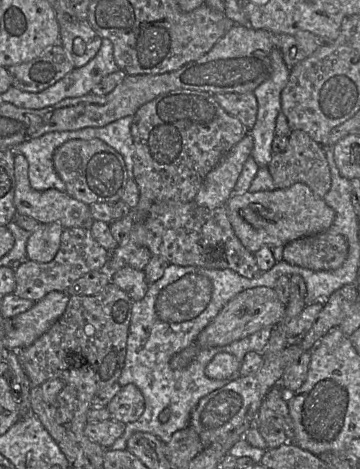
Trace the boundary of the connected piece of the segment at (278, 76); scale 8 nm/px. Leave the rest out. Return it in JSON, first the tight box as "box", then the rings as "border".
{"box":[248,48,291,167],"border":[[[278,48],[270,52],[270,63],[269,78],[253,91],[257,99],[258,110],[255,124],[248,131],[254,141],[251,155],[259,167],[268,166],[272,159],[271,147],[276,136],[276,118],[281,112],[281,93],[288,82],[291,71]]]}

